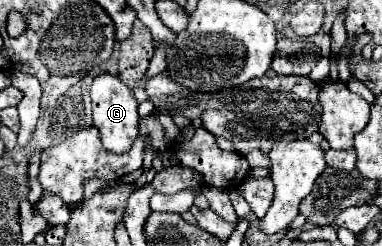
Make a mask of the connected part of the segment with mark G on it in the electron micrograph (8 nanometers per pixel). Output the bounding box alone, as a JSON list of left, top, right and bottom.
[91,74,139,154]

